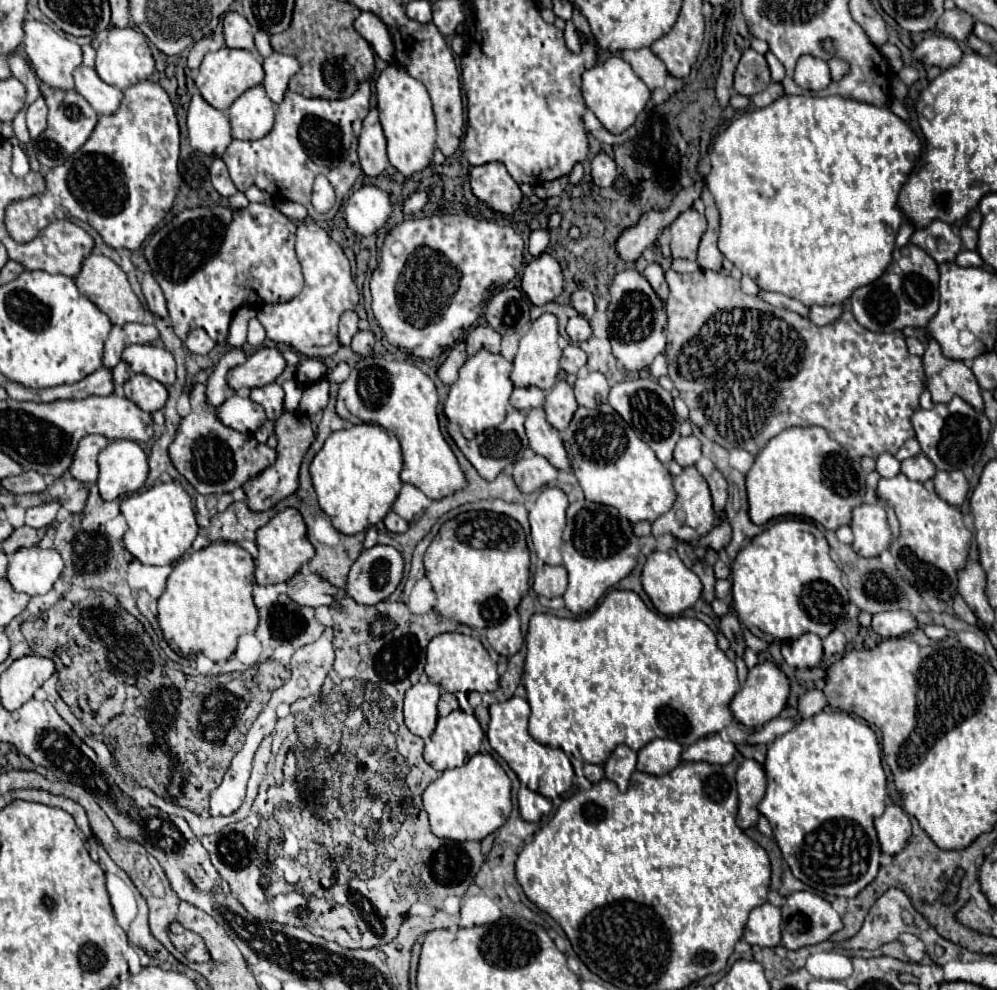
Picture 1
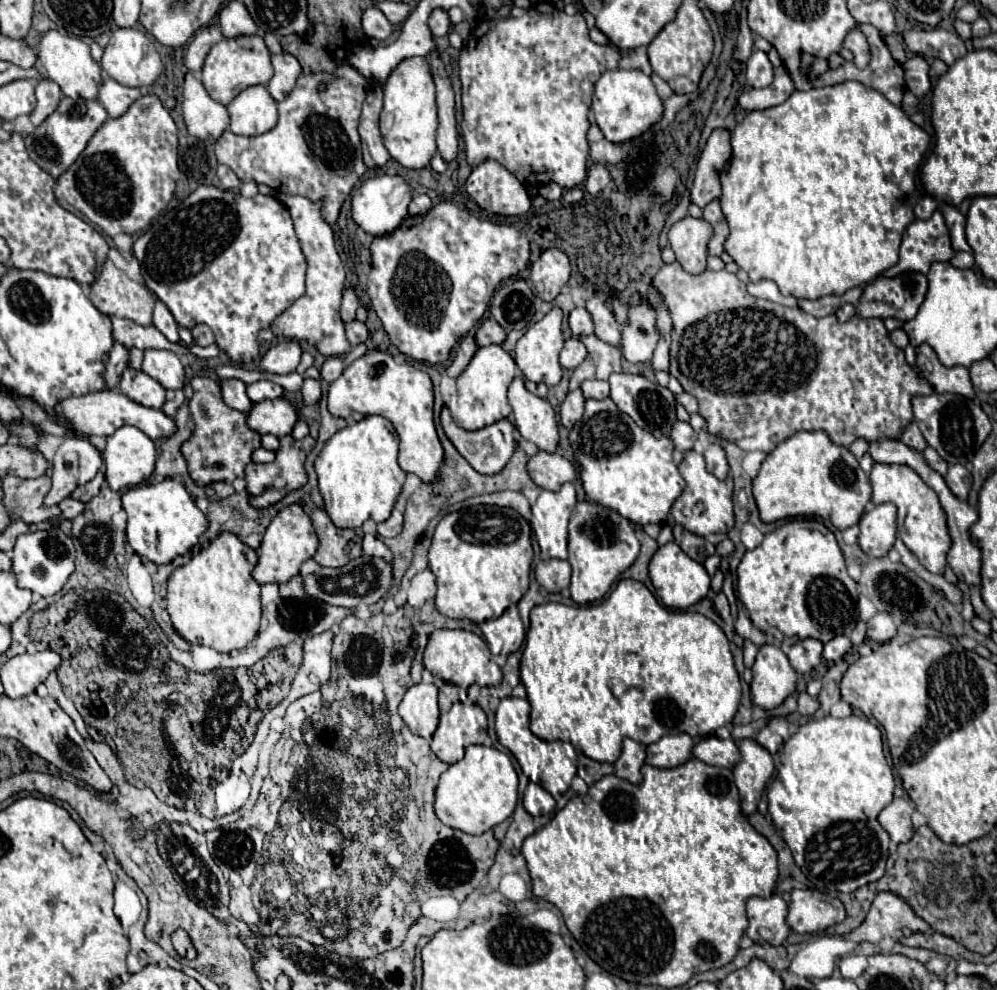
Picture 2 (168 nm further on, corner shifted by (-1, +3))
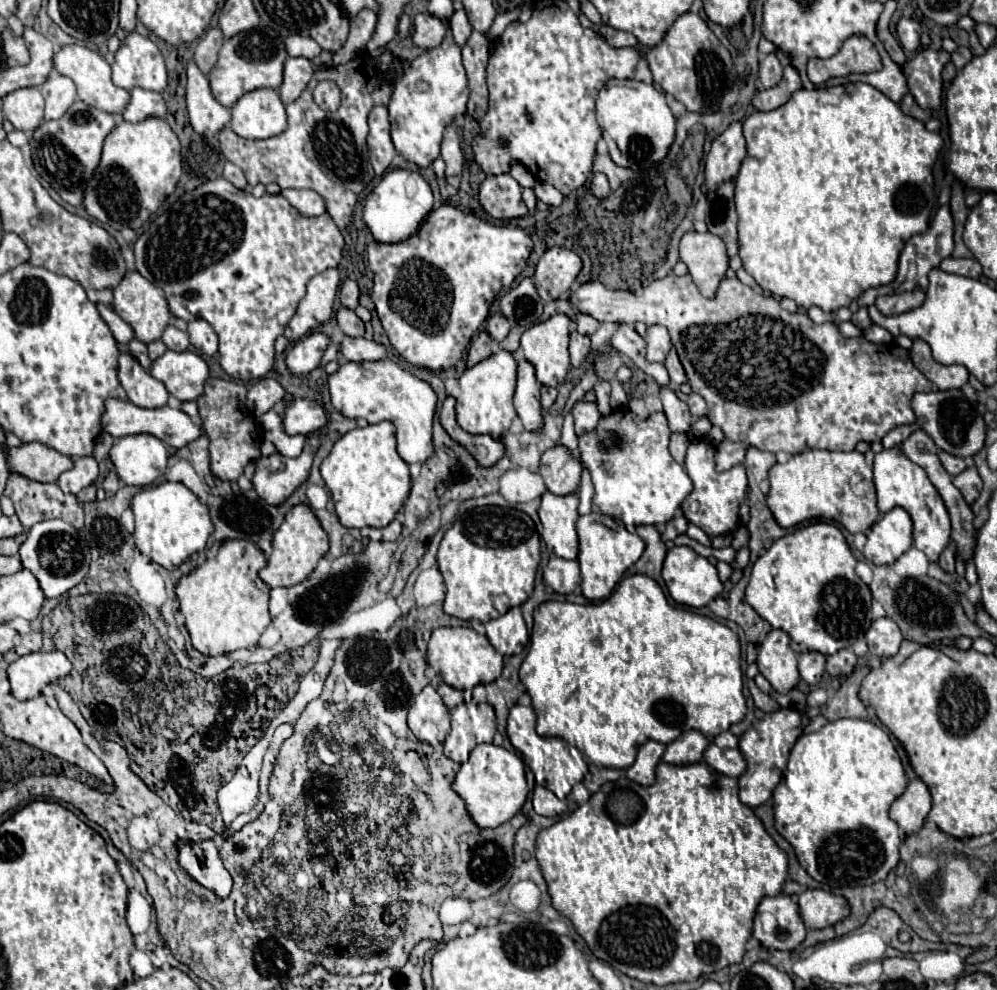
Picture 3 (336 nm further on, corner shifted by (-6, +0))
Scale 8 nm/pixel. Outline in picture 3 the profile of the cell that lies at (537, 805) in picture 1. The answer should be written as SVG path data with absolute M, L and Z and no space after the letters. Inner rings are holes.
M536 786L534 788L534 796L532 796L532 802L534 802L534 810L536 814L540 816L560 816L564 810L566 810L566 804L562 800L556 798L554 792L550 792L548 788L544 786Z

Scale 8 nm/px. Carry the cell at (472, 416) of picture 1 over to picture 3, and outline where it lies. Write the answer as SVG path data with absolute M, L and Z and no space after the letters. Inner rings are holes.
M498 350L460 376L460 396L456 398L456 420L470 434L490 434L500 438L516 416L512 396L516 388L516 360L508 350Z

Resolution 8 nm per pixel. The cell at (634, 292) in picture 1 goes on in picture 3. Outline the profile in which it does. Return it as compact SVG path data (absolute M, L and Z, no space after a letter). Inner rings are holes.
M648 326L644 340L646 340L646 360L648 362L664 362L668 350L672 346L668 330L664 326Z

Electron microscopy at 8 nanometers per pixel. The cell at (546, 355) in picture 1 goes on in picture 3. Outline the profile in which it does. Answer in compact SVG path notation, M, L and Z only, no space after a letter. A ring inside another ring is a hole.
M556 314L530 326L520 338L524 358L534 366L536 378L544 386L558 386L568 374L568 328L570 318L566 314Z

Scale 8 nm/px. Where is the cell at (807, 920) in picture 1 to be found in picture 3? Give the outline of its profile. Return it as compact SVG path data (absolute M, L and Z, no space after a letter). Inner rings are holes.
M806 890L798 896L800 918L804 920L806 928L818 930L834 926L836 922L844 920L850 914L848 900L842 896L834 896L824 890Z

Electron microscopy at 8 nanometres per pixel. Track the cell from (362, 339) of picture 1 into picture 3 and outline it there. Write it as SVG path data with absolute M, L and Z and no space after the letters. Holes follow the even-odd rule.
M340 308L336 312L336 320L346 336L364 336L364 322L352 310Z

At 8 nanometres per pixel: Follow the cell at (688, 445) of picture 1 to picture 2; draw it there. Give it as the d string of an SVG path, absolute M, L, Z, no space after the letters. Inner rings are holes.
M677 419L673 423L673 427L671 427L671 439L673 439L675 447L685 453L685 451L691 451L693 449L693 443L697 439L697 431L689 423Z

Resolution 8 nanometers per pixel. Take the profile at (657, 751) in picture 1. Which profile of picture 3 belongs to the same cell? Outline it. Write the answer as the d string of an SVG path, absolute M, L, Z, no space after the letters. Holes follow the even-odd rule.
M698 730L682 732L678 740L670 742L666 746L666 752L662 756L662 762L668 764L694 764L702 760L702 752L708 746L708 738L702 736Z

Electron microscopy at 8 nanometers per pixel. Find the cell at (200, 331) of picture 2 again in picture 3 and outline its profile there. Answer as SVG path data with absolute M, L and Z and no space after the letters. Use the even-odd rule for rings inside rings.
M194 320L188 324L190 344L196 348L198 354L214 356L218 352L218 334L206 320Z

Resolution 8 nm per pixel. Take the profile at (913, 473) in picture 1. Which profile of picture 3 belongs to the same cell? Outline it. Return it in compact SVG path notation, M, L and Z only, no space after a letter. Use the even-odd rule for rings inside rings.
M938 452L938 458L940 458L944 470L946 470L950 476L956 476L956 474L960 474L960 472L966 468L966 464L964 464L962 458L956 458L956 456L948 454L948 452Z

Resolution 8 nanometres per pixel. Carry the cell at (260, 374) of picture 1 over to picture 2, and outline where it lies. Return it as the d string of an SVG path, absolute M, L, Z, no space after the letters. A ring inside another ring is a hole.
M297 341L275 343L261 359L261 371L267 373L293 373L301 361L303 347Z

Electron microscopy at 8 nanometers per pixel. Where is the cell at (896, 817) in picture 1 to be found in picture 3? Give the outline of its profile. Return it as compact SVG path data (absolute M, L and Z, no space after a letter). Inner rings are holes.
M916 778L908 784L904 794L892 804L890 818L904 830L904 834L914 834L922 830L922 824L932 808L930 792L926 784Z

